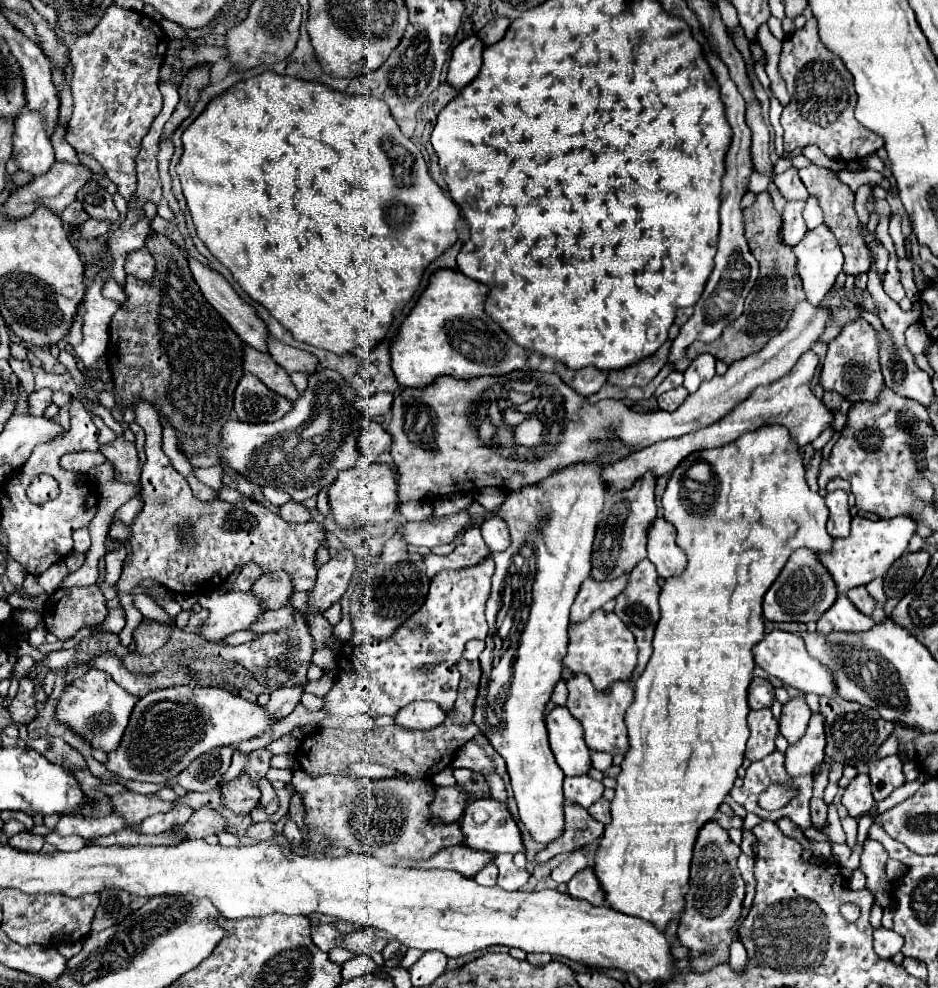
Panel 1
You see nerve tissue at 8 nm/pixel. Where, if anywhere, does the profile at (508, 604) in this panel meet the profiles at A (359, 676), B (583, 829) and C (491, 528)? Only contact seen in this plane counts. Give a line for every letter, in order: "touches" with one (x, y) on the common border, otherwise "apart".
A: touches (488, 597)
B: touches (564, 826)
C: touches (507, 530)

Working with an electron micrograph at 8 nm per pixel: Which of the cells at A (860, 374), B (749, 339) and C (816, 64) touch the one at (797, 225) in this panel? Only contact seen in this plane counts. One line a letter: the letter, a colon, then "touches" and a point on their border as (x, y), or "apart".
A: apart
B: touches (781, 233)
C: apart

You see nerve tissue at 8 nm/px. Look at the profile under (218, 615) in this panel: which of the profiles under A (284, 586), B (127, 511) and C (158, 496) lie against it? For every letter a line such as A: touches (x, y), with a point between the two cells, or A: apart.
A: touches (260, 596)
B: apart
C: touches (209, 592)

